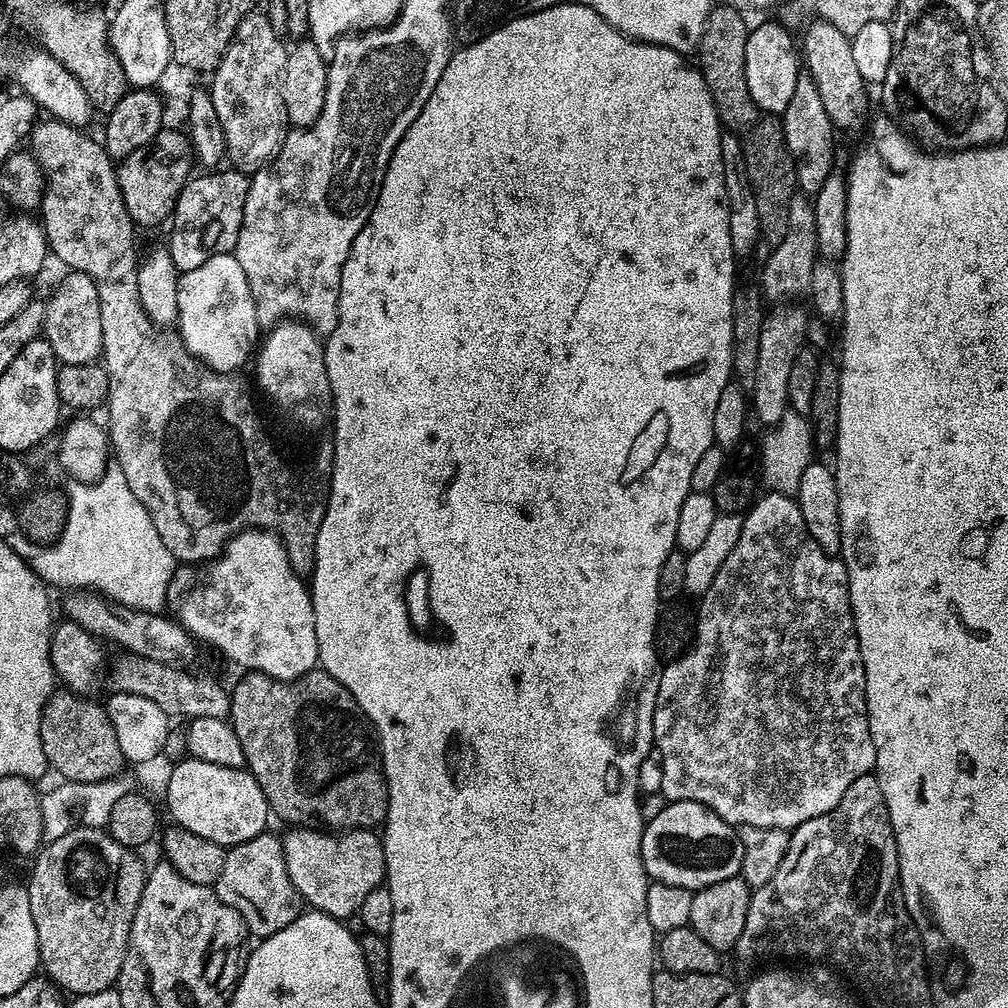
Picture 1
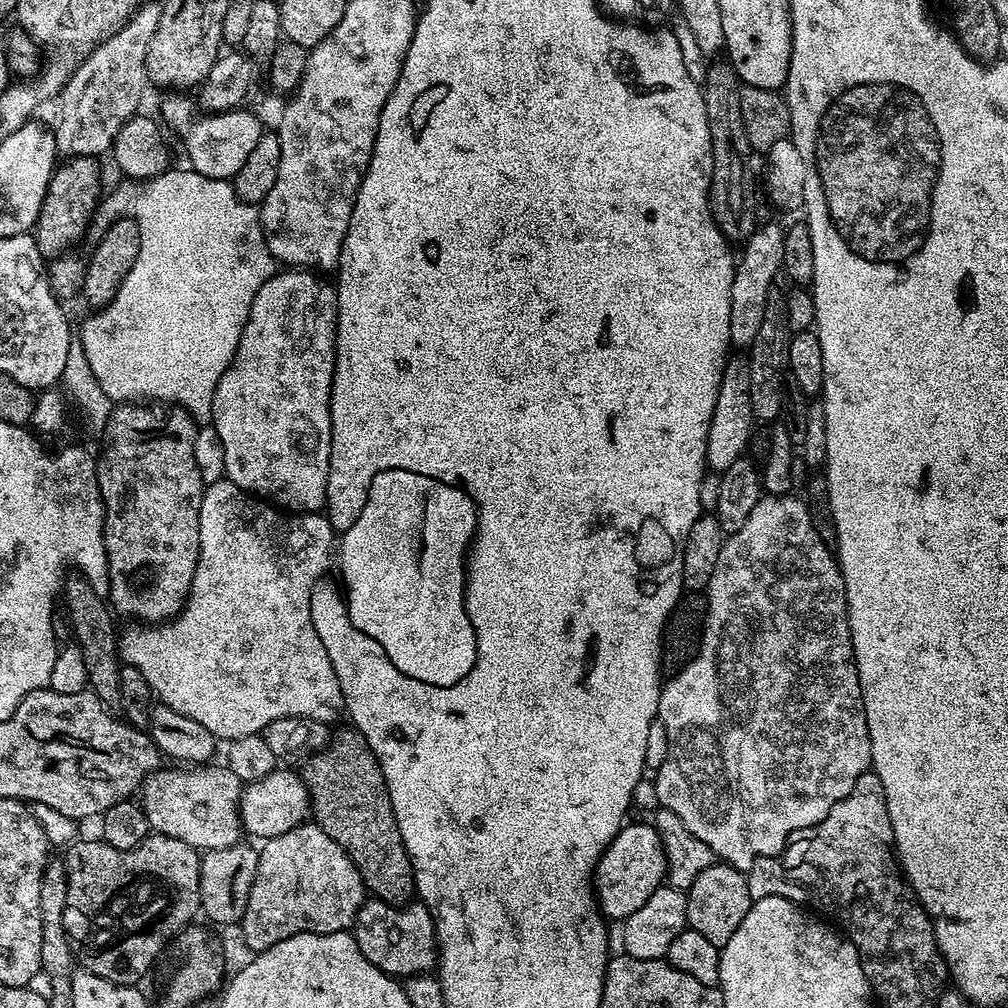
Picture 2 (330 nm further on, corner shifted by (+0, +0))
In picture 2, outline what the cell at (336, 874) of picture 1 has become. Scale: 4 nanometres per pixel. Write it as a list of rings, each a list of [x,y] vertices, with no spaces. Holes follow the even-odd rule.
[[[375,898],[365,899],[356,916],[354,935],[358,950],[378,970],[393,978],[428,974],[437,967],[438,945],[434,918],[425,904],[409,902],[403,906],[388,904]]]

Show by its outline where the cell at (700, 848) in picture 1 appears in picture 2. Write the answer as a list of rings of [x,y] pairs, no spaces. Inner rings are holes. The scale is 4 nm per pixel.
[[[625,823],[620,832],[610,842],[610,846],[600,855],[600,862],[594,873],[596,903],[609,921],[627,920],[638,906],[646,903],[646,898],[654,894],[656,888],[665,883],[668,874],[668,859],[662,846],[662,838],[651,823]]]

